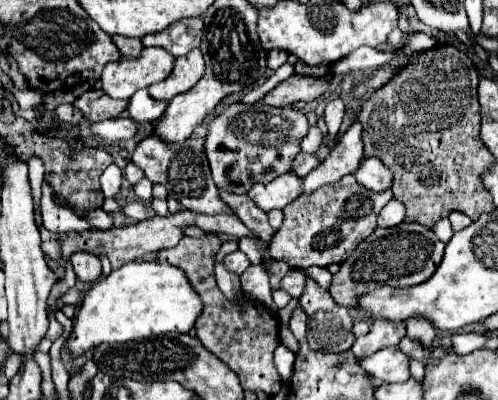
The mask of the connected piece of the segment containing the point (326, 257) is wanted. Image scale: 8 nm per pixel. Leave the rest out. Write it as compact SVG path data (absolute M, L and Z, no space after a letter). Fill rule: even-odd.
M353 175L313 193L301 195L297 201L293 201L293 205L283 209L285 219L269 243L269 257L273 261L285 261L291 269L343 263L355 251L355 247L375 231L377 215L391 199L391 189L385 193L373 193L359 185Z

